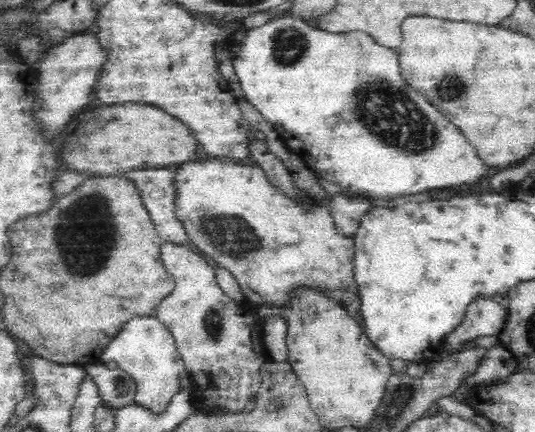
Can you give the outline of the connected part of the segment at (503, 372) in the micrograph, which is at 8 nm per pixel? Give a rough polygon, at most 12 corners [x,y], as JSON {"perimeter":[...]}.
{"perimeter":[[495,345],[454,397],[462,403],[472,389],[518,370],[510,349]]}

